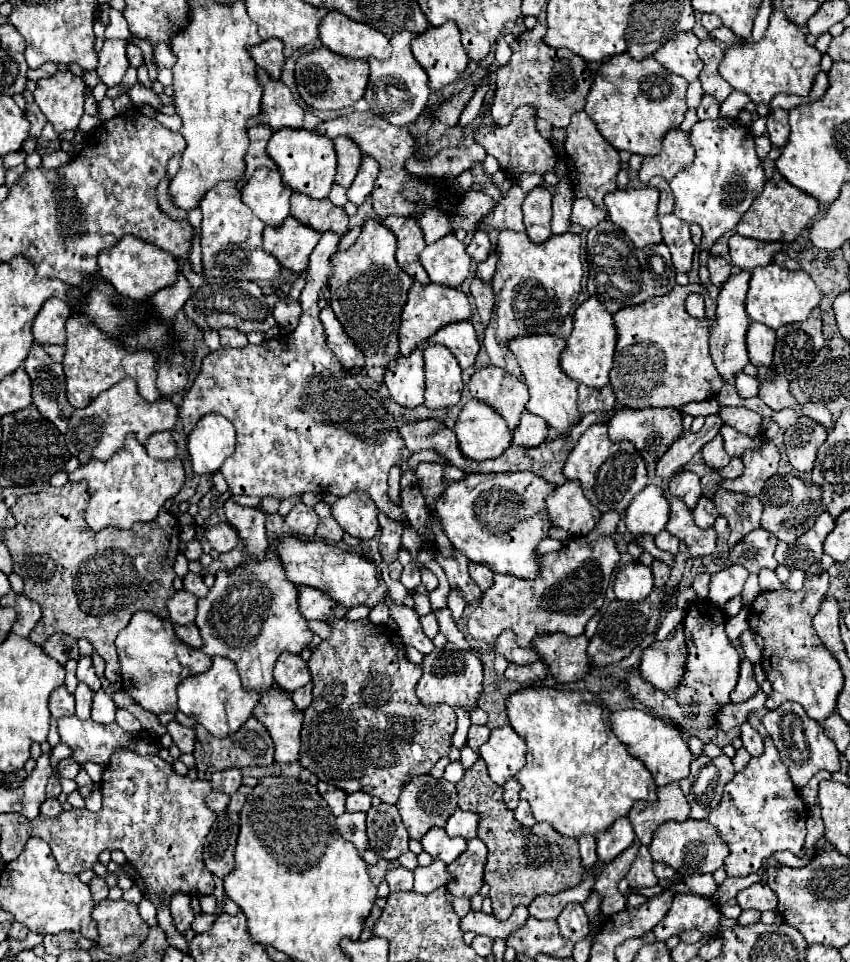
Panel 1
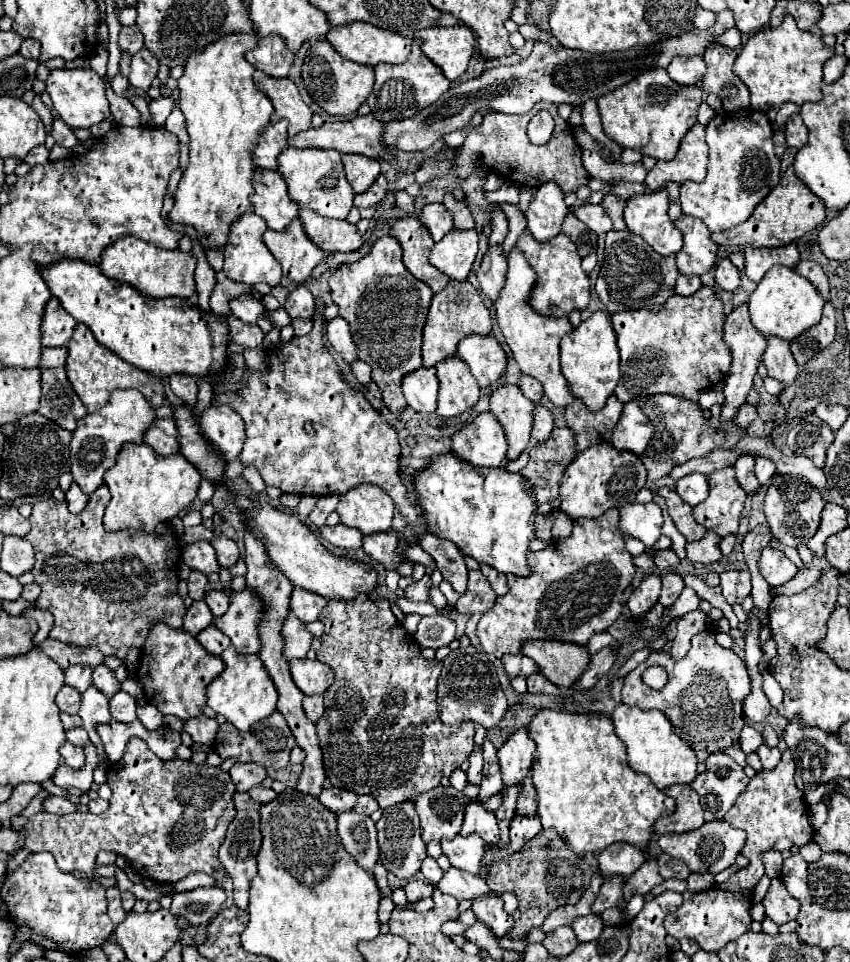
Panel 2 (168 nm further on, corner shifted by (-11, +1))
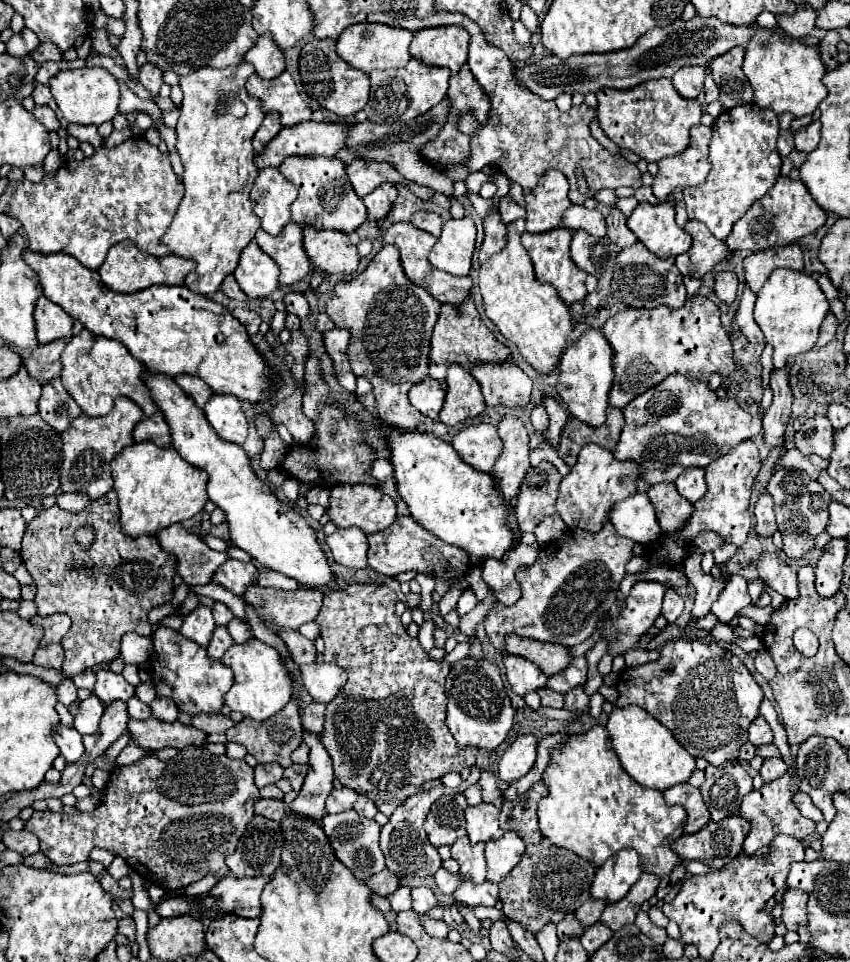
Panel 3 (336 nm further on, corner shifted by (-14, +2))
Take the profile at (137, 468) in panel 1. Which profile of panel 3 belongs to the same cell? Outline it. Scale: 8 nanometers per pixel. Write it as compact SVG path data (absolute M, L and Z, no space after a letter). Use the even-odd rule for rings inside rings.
M139 442L133 446L123 448L115 460L111 462L111 472L113 472L113 482L115 482L115 492L119 496L119 510L121 510L121 526L123 532L129 536L143 536L143 534L157 534L159 530L175 524L175 522L185 522L189 518L193 518L195 514L199 514L205 506L207 492L207 472L201 468L191 466L189 462L185 462L177 450L173 446L157 446L153 442Z

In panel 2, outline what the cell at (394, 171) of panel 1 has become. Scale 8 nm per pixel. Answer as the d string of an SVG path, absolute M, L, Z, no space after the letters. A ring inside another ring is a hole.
M372 113L368 115L358 115L352 121L334 121L334 123L324 123L318 129L308 129L296 137L288 139L288 145L292 147L318 147L318 149L336 149L340 153L360 153L360 155L368 155L368 157L378 157L380 161L386 161L388 165L396 167L398 159L390 153L388 145L384 143L384 121L378 121Z

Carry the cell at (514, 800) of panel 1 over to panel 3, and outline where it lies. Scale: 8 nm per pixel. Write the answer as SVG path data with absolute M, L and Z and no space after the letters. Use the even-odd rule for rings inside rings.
M537 782L525 794L517 796L515 800L505 798L501 812L499 812L501 830L517 832L523 838L523 842L527 842L527 844L541 842L543 836L541 836L539 822L537 822L537 804L545 796L547 796L545 782Z

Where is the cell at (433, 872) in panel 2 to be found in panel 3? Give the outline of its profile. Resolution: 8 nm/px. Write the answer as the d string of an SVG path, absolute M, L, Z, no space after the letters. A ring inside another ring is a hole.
M439 868L435 874L435 882L443 894L453 894L457 890L457 886L461 884L461 878L459 878L459 874L451 874L445 868Z

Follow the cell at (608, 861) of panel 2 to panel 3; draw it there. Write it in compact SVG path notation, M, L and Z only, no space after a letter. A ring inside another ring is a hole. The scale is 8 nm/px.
M621 850L615 858L609 858L595 874L591 884L591 898L605 900L607 904L619 902L627 896L629 888L639 880L641 866L635 850Z

